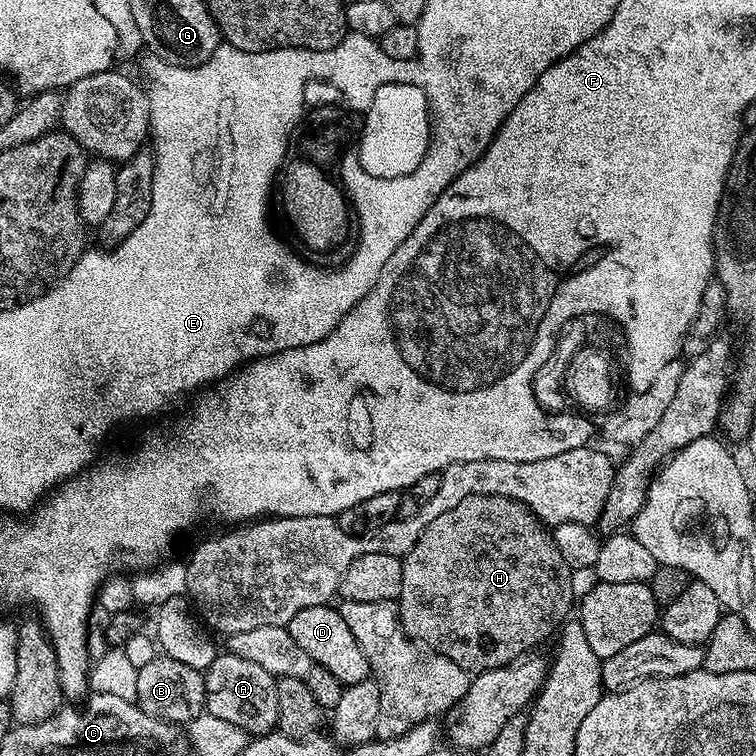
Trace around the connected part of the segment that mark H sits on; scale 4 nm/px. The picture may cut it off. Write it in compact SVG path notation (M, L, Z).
M471 496L462 498L454 510L446 510L446 514L434 518L426 530L422 530L422 538L414 542L414 546L402 557L402 594L398 601L400 609L400 624L404 628L409 640L419 642L425 649L436 652L439 656L450 658L450 662L458 662L468 673L489 672L498 666L506 666L514 663L531 653L543 640L553 639L554 633L569 619L574 608L574 596L572 600L572 576L573 569L558 554L558 548L552 541L552 533L531 512L525 504L519 504L516 500L502 498L501 496Z

